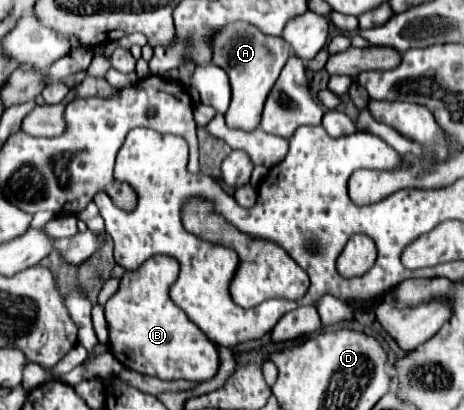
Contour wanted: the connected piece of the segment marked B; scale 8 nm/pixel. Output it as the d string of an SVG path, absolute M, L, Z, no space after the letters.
M150 257L136 271L126 271L120 279L118 291L108 299L104 313L108 321L110 353L132 371L152 375L164 381L188 379L206 381L218 373L220 357L216 345L200 335L198 327L190 323L170 299L168 291L178 277L178 263L172 257Z

